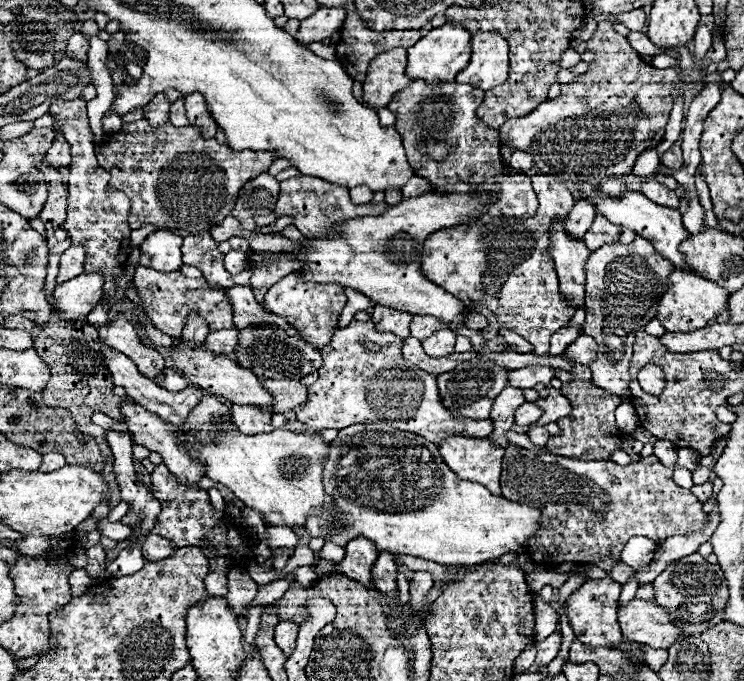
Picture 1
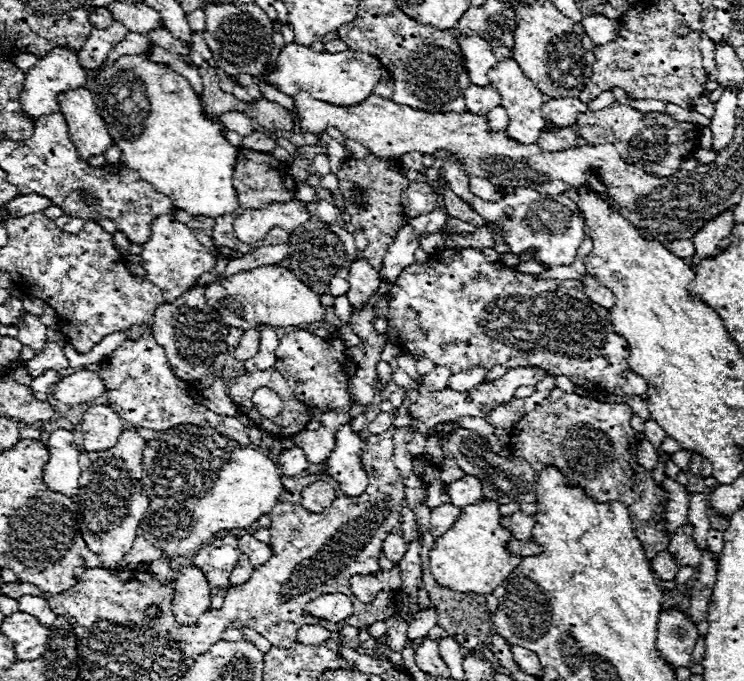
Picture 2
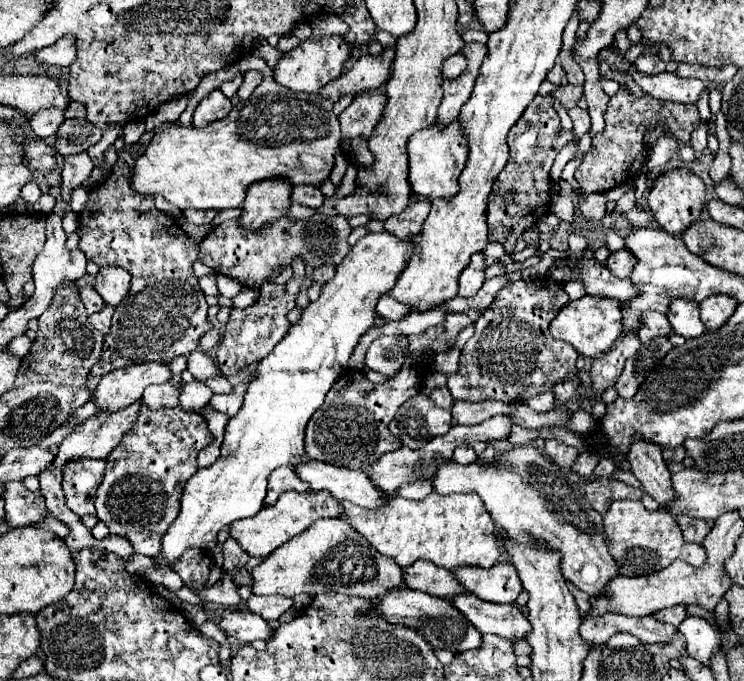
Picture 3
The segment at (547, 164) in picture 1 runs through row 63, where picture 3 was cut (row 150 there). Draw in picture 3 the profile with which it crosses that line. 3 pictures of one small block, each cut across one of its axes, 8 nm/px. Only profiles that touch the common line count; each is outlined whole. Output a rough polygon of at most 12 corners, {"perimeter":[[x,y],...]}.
{"perimeter":[[610,98],[604,132],[576,170],[582,194],[632,180],[648,158],[644,132],[664,124],[682,144],[696,104]]}

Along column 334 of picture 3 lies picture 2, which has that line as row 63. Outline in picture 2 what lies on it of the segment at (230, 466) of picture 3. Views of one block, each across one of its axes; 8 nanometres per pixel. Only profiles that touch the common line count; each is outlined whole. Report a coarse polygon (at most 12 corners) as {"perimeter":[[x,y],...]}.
{"perimeter":[[282,46],[260,78],[288,96],[298,90],[354,106],[388,72],[354,50]]}

